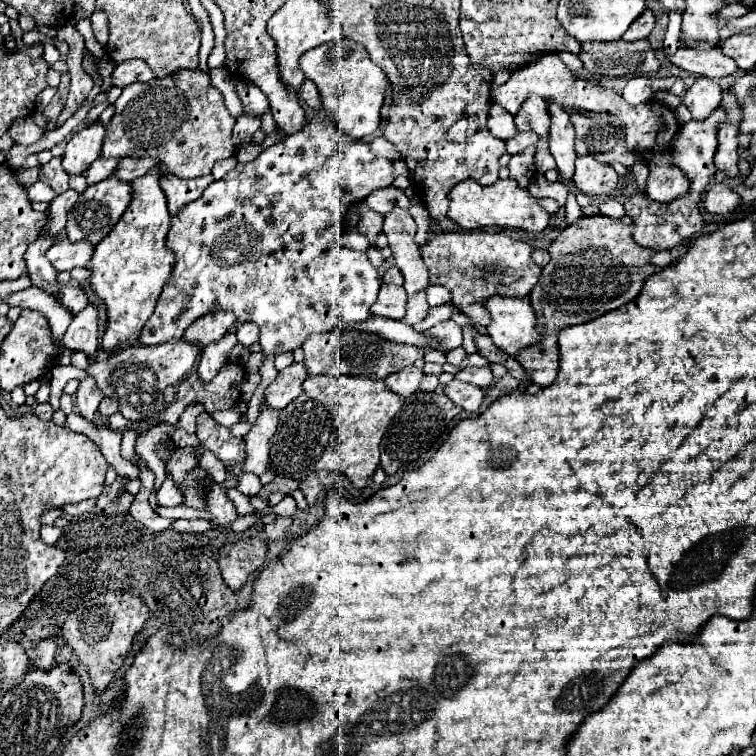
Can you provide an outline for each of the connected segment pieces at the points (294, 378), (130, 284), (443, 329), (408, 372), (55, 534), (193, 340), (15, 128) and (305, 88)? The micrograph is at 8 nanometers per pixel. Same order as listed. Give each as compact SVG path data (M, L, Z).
M292 364L278 372L276 380L266 388L266 404L272 408L286 408L302 394L302 382L308 378L302 364Z
M154 166L144 178L130 182L132 202L122 214L120 222L110 230L110 234L96 246L94 256L88 264L92 270L90 282L98 298L104 300L108 308L108 328L102 336L104 350L112 350L120 342L136 344L144 322L150 318L162 286L166 284L172 266L174 254L164 246L166 234L170 230L170 214L166 208L166 198L160 188L160 178L164 170Z
M454 320L440 322L428 330L428 334L436 336L440 340L440 350L450 352L462 344L462 328Z
M408 366L408 368L400 368L398 372L390 374L384 382L388 390L396 392L402 398L410 398L418 390L418 384L422 378L424 378L424 372L420 368Z
M42 526L40 534L42 534L42 540L44 540L46 544L56 544L56 542L60 540L60 536L62 536L62 528L56 528L56 526Z
M232 312L204 314L192 326L188 326L188 330L184 332L182 338L184 338L184 342L190 342L190 344L196 344L198 348L204 348L210 342L224 338L230 332L230 326L234 326L234 322L236 322L236 318L232 316Z
M28 116L28 118L18 118L16 122L12 122L12 126L8 128L8 134L12 136L12 140L16 144L30 146L30 144L34 144L36 140L42 138L44 130L40 126L36 126L34 120Z
M306 80L306 82L302 84L302 88L298 90L298 98L300 98L304 104L308 104L310 108L318 108L318 104L320 104L320 100L318 100L318 90L316 90L316 86L314 86L310 80Z

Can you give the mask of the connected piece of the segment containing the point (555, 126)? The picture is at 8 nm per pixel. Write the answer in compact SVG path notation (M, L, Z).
M548 102L548 110L552 114L552 126L550 126L550 136L548 136L548 144L550 144L550 152L558 164L558 172L560 178L564 182L572 182L574 176L574 160L576 160L576 152L574 152L574 126L570 122L570 116L564 108L560 108L554 102Z

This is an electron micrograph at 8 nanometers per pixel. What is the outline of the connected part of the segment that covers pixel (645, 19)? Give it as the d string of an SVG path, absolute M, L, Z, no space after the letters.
M644 10L644 14L640 14L640 18L636 18L636 22L624 32L624 40L632 42L632 40L648 38L652 28L654 28L654 14L652 10Z

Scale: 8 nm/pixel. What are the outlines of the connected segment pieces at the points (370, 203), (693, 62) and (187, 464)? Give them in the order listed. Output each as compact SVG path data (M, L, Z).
M388 186L388 188L382 188L382 190L368 194L368 198L364 202L370 210L374 210L378 214L388 214L394 208L394 204L400 208L410 208L410 198L394 186Z
M704 46L678 48L678 52L670 56L670 62L686 72L692 72L696 76L706 76L716 82L726 76L732 76L738 70L736 62L730 56L724 56L722 52Z
M176 448L174 454L172 454L172 458L166 464L166 470L168 470L168 474L172 474L174 482L180 484L186 478L186 472L192 470L194 466L196 466L194 452L188 450L188 448Z

